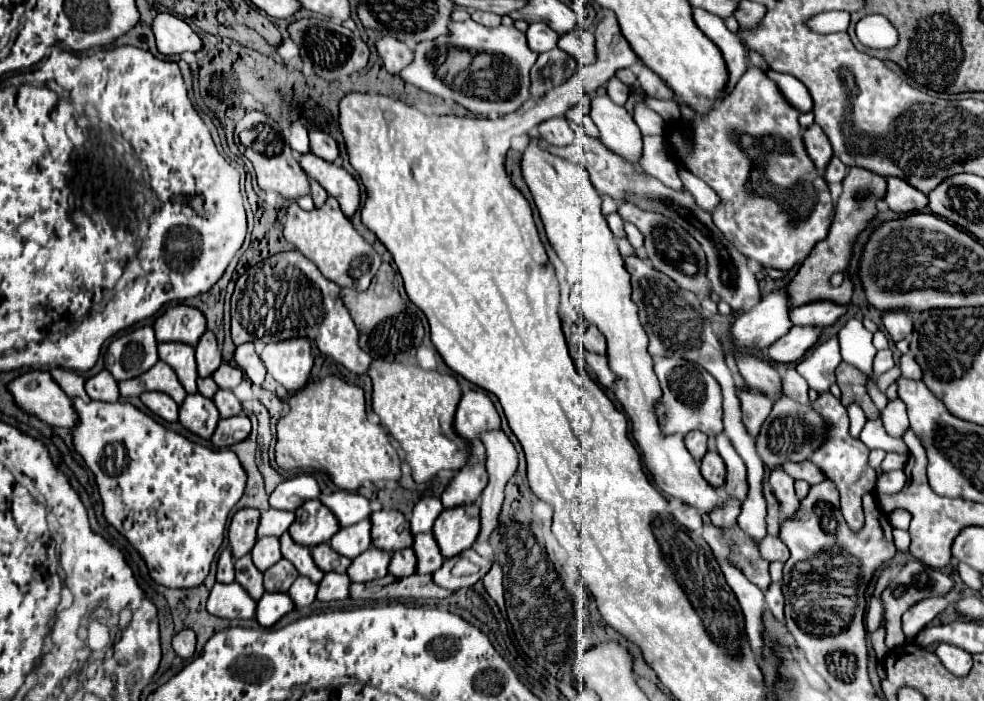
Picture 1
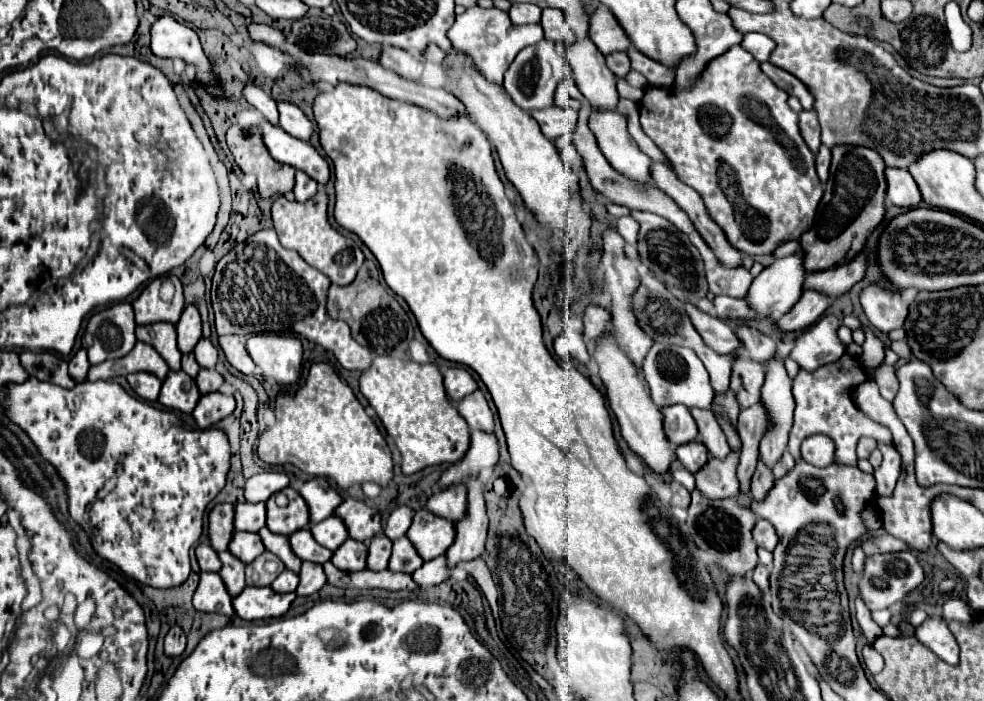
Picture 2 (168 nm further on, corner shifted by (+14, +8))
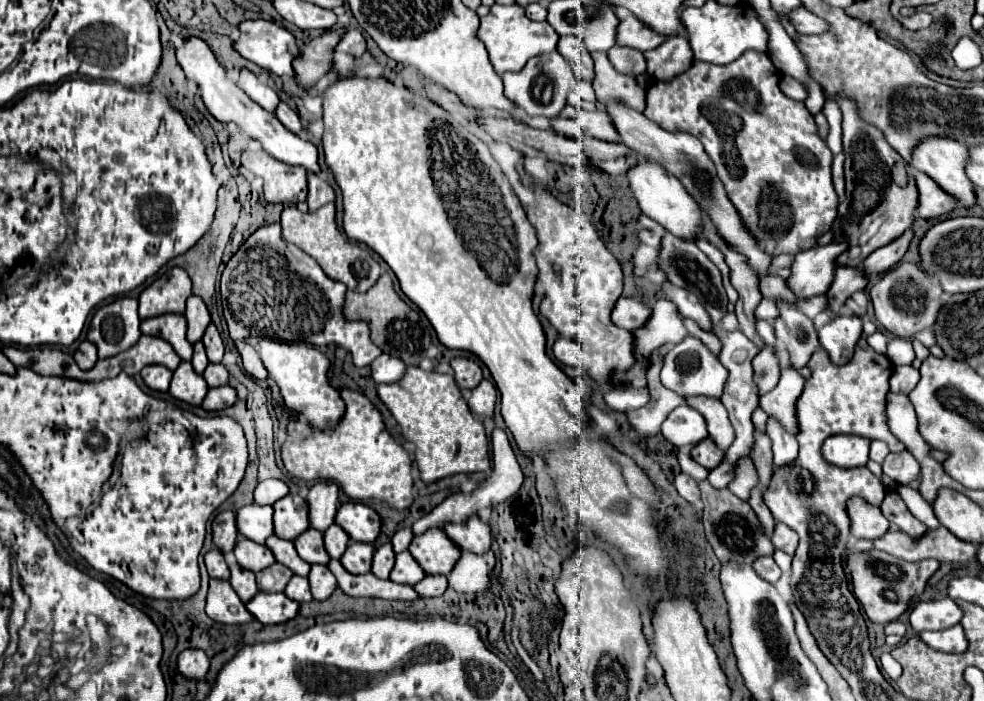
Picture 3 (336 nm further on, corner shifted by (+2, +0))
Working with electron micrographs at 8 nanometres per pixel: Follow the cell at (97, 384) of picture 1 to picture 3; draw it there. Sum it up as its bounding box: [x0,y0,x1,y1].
[74,341,98,369]

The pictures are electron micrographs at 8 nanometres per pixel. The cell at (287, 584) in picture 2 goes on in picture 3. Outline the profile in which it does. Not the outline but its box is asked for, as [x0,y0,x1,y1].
[284,575,312,603]

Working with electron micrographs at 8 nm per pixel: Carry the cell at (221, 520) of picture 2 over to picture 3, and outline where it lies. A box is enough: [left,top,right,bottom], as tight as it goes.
[212,511,238,553]

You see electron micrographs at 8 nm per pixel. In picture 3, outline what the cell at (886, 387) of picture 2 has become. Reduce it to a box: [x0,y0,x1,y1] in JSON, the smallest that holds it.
[890,365,920,393]

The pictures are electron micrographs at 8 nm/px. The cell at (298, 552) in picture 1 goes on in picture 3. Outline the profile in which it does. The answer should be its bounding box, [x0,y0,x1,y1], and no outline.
[266,535,310,577]

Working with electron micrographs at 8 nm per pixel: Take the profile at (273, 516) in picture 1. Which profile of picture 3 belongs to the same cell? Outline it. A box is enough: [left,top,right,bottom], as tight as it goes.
[236,505,272,543]

